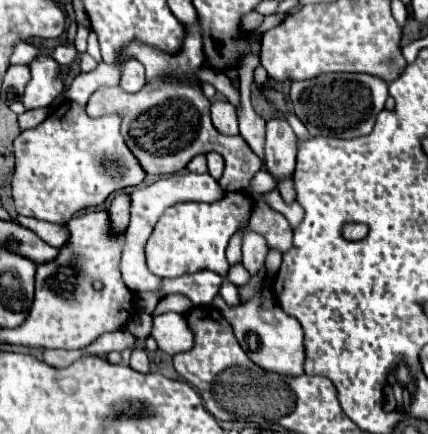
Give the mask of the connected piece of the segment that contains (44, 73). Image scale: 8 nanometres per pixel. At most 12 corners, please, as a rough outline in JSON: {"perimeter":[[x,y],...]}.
{"perimeter":[[39,54],[21,102],[47,108],[63,92],[59,64]]}

